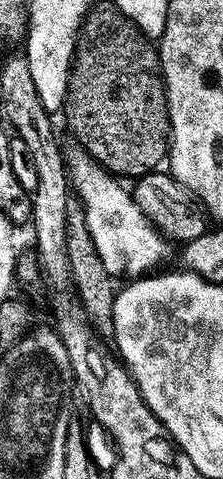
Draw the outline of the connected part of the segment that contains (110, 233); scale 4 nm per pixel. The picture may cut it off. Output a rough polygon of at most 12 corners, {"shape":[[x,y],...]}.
{"shape":[[82,148],[67,159],[83,224],[114,279],[146,276],[170,242]]}

